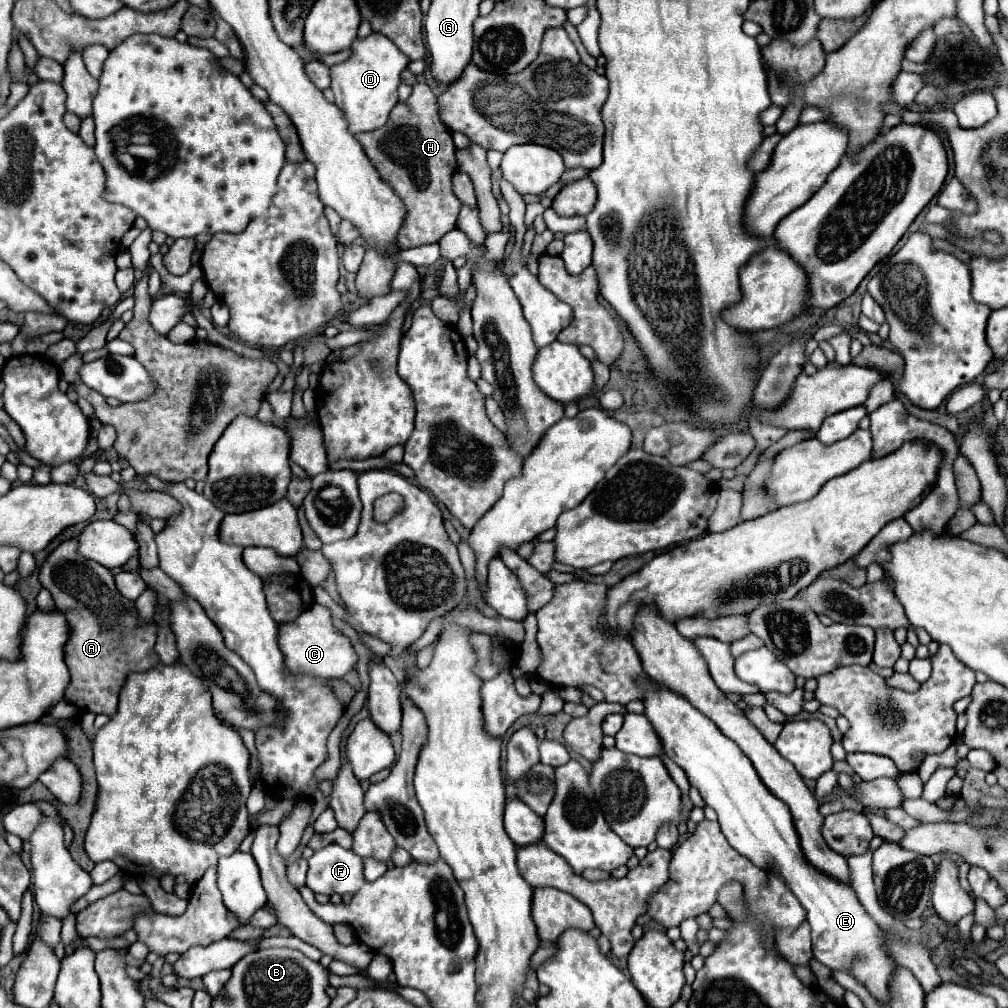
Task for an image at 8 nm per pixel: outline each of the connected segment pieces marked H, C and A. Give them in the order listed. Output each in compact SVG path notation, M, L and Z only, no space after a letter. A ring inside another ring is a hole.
M417 83L411 97L395 105L389 121L381 129L359 133L355 139L361 143L381 179L387 181L405 203L405 217L397 235L401 249L439 243L447 231L455 229L461 207L461 201L451 189L451 177L457 169L455 145L451 131L437 115L435 95L427 83Z
M313 603L293 623L279 627L279 649L285 657L287 667L293 673L315 675L315 677L325 677L325 679L345 677L351 669L355 669L359 661L351 641L335 629L329 607L319 605L319 603Z
M77 537L65 539L49 557L43 561L39 569L39 581L41 585L51 593L57 611L61 611L67 619L69 625L69 639L65 643L65 663L71 673L71 681L65 689L65 699L79 707L81 711L93 711L93 713L105 713L105 715L115 715L117 713L117 697L119 689L125 683L125 677L129 673L143 673L149 671L159 663L157 653L153 651L155 645L155 625L143 625L143 621L137 615L137 609L133 601L123 599L119 591L115 591L113 583L113 573L77 553L79 541Z

